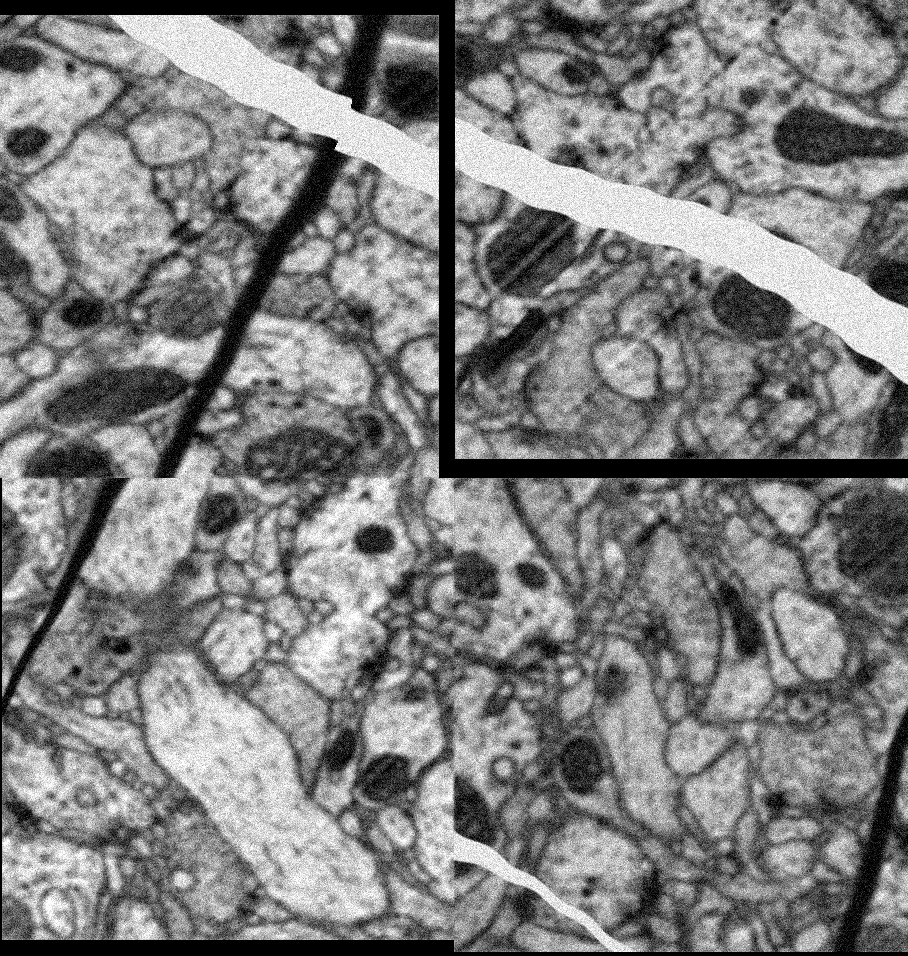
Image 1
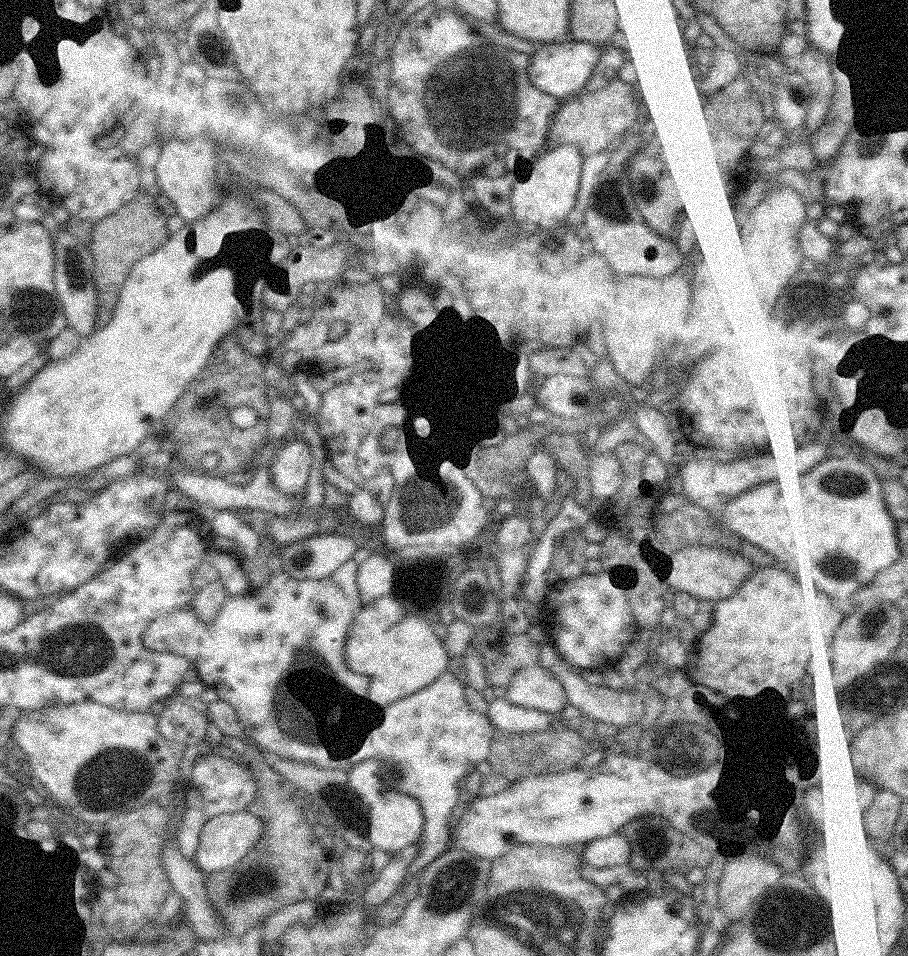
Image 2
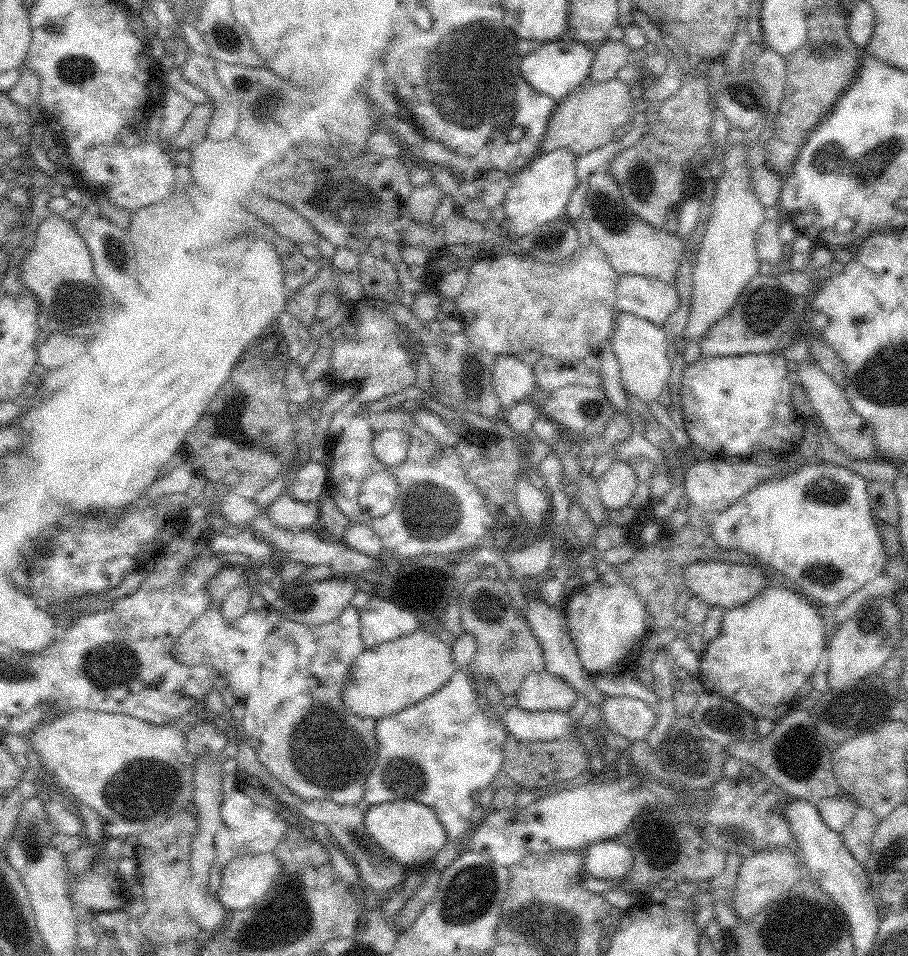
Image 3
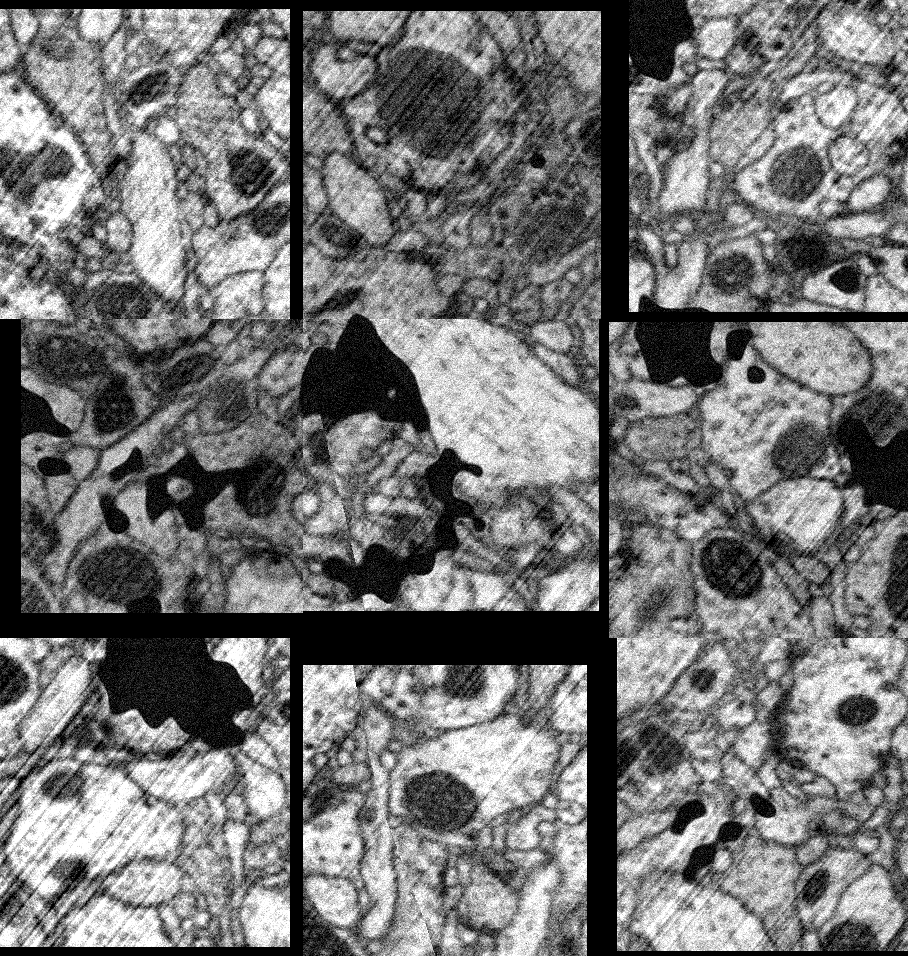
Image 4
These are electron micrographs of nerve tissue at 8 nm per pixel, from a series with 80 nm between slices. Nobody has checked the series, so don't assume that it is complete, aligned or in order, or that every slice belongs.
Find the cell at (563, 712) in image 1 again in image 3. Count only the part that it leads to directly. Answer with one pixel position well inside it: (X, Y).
(770, 250)

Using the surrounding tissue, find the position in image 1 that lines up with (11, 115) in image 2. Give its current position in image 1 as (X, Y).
(419, 578)

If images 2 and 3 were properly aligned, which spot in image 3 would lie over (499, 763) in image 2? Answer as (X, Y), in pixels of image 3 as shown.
(511, 770)

